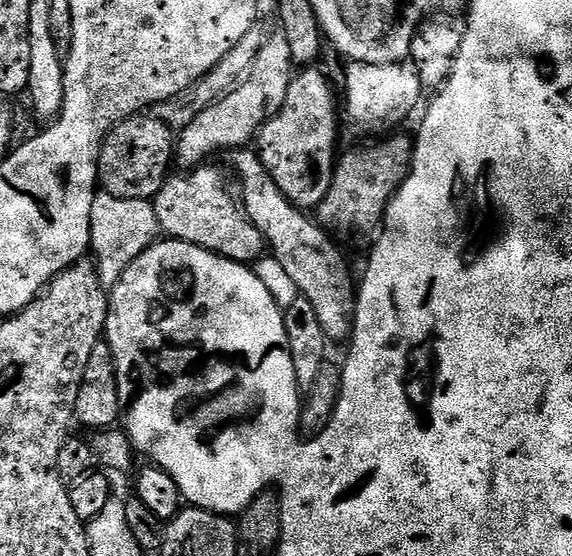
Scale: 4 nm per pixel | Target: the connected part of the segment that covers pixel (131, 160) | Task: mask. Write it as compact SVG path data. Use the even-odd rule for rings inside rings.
M141 114L124 120L104 139L100 148L99 187L114 198L152 200L170 175L174 164L174 133L153 115Z

